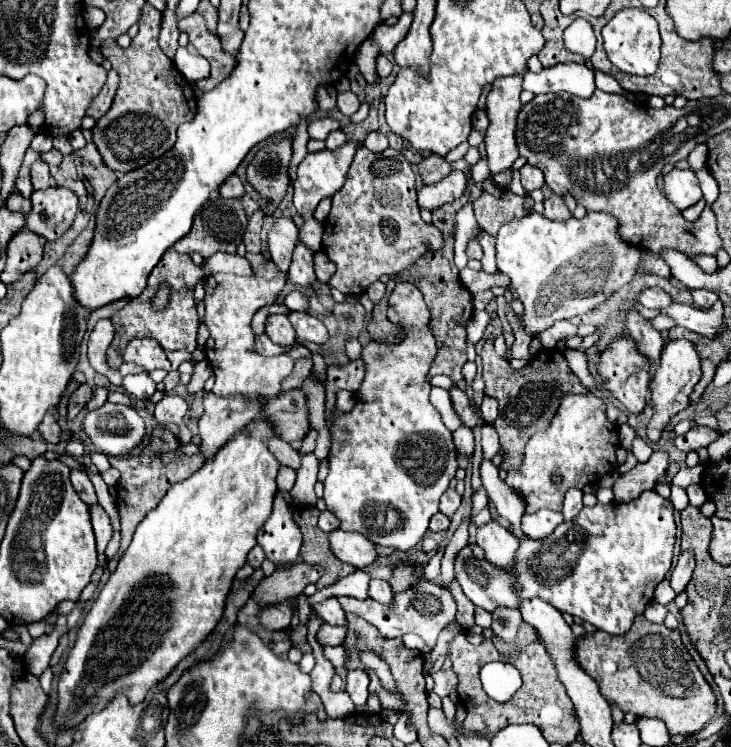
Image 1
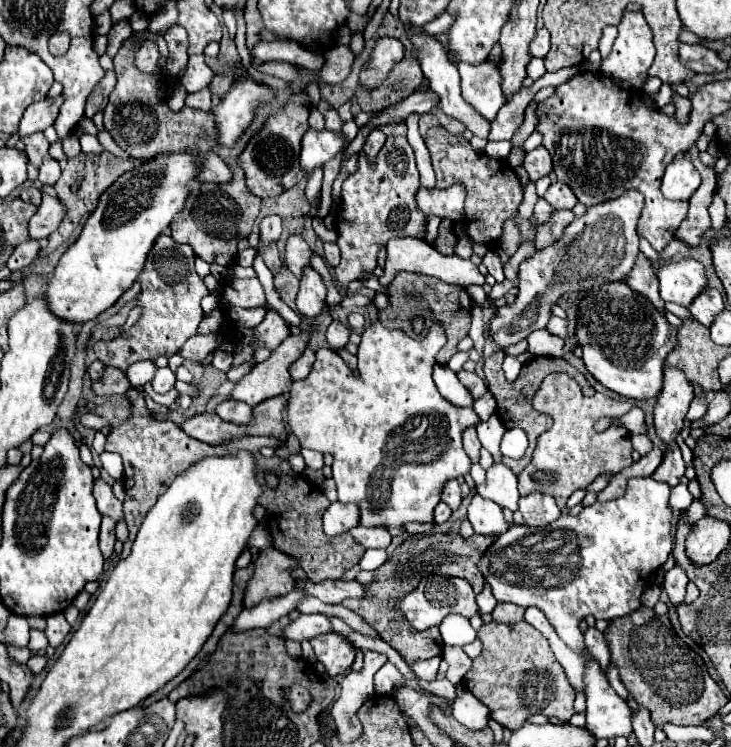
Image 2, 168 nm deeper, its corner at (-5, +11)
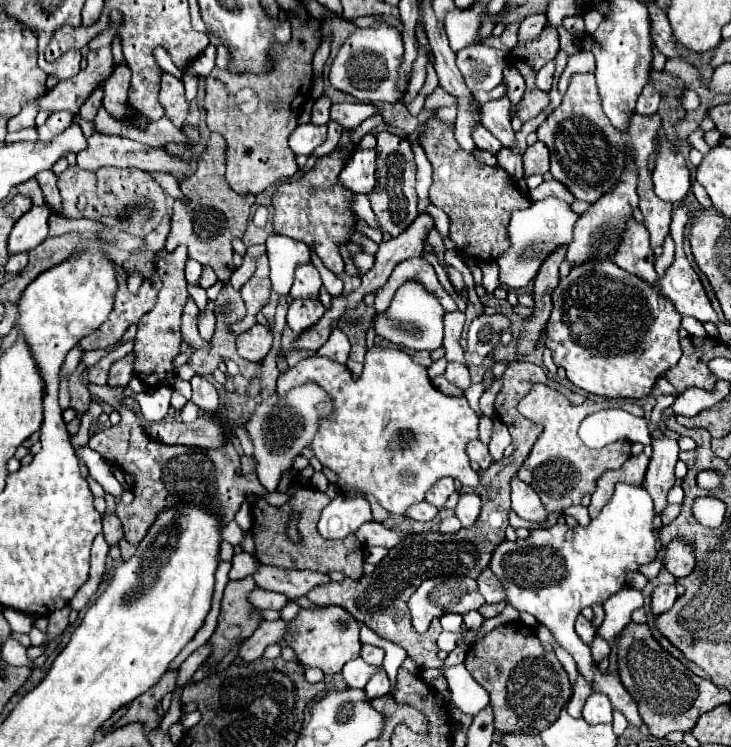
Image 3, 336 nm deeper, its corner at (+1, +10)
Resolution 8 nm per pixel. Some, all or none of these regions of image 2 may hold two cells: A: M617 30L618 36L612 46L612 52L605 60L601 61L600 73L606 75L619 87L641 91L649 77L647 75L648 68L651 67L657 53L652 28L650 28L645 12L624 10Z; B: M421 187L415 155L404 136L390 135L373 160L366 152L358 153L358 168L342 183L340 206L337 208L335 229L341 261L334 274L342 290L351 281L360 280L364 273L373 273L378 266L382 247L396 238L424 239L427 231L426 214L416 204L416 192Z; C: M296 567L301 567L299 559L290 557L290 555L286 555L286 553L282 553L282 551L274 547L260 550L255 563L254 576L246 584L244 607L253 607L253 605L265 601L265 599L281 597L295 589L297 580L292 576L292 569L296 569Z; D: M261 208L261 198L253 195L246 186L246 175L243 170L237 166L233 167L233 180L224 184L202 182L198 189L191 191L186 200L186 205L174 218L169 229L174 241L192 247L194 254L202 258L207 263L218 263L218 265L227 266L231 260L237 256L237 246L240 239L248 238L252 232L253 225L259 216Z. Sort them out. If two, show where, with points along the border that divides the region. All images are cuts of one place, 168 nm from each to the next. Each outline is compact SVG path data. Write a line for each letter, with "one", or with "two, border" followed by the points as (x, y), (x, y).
A: one
B: one
C: one
D: one

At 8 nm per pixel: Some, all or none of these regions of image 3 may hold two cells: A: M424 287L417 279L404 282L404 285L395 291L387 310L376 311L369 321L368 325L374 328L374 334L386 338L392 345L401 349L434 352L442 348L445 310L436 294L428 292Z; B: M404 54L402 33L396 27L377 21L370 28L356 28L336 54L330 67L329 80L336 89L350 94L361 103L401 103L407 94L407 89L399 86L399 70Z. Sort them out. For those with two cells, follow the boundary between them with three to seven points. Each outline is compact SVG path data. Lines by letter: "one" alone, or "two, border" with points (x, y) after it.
A: one
B: one

